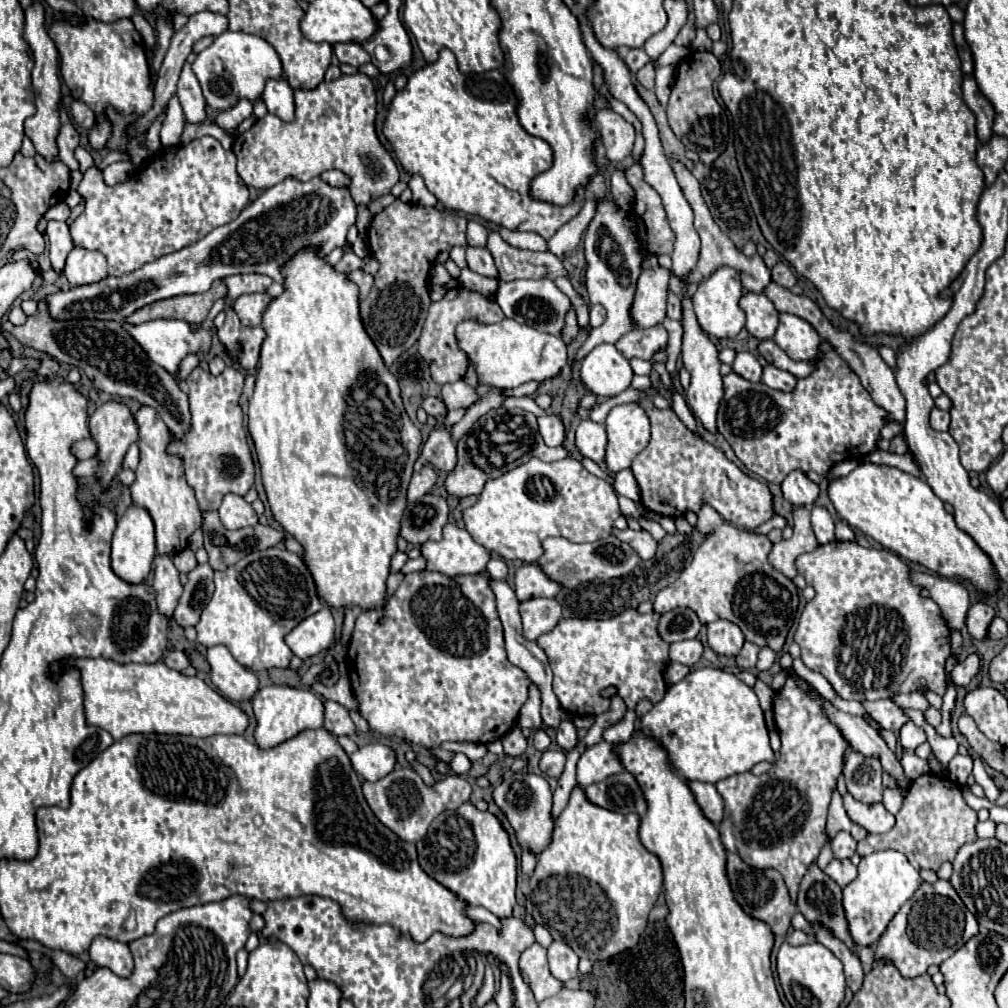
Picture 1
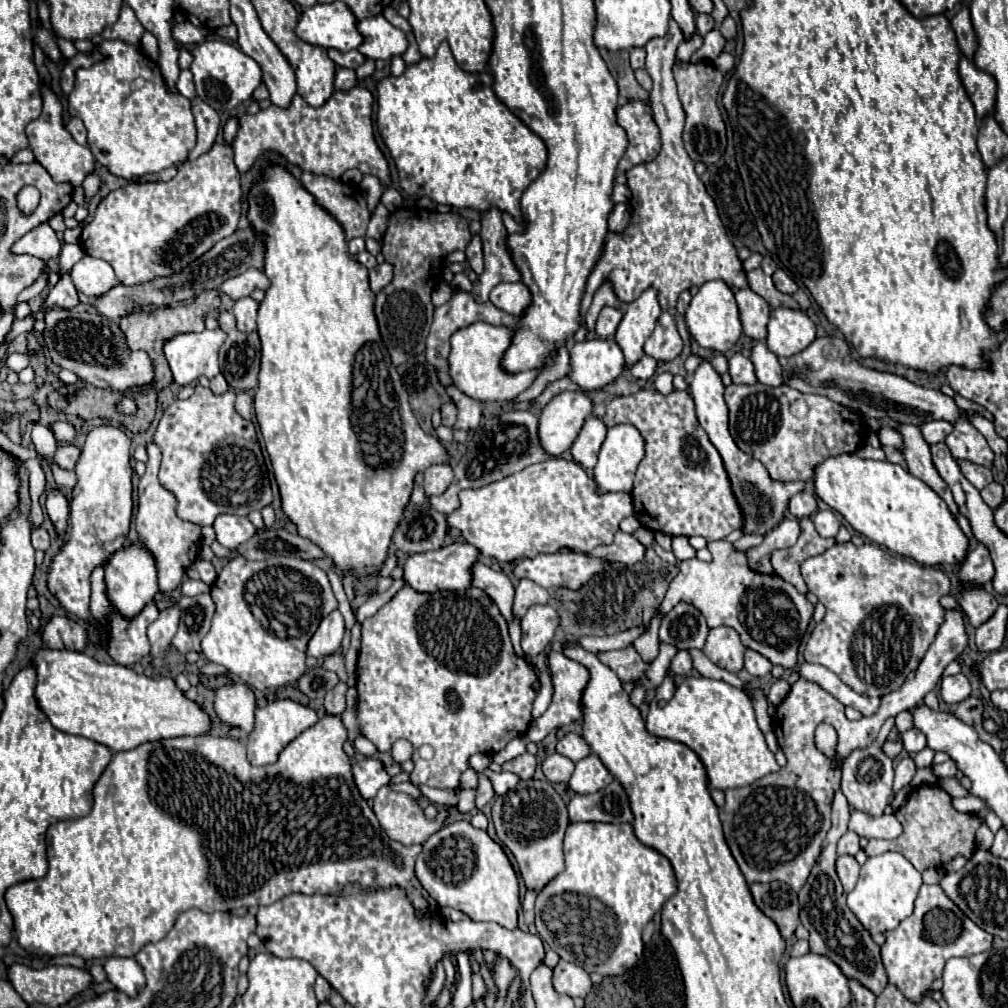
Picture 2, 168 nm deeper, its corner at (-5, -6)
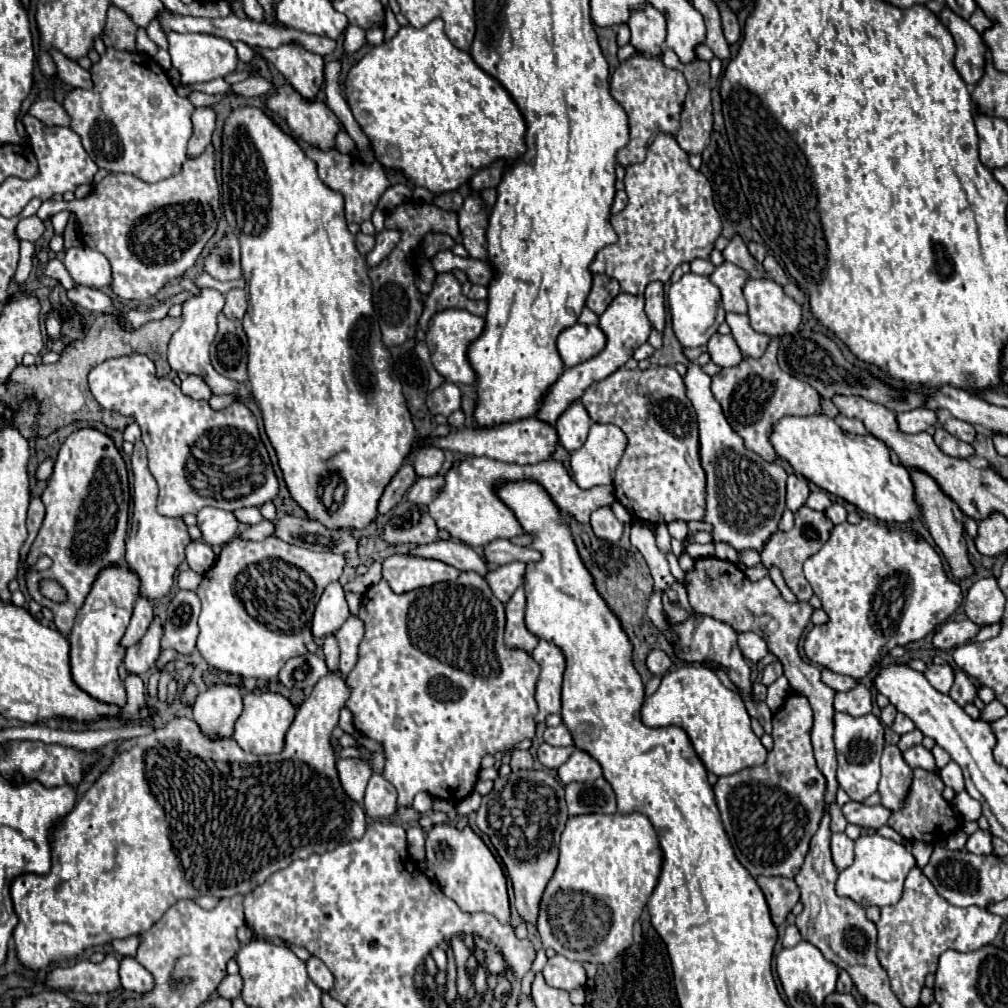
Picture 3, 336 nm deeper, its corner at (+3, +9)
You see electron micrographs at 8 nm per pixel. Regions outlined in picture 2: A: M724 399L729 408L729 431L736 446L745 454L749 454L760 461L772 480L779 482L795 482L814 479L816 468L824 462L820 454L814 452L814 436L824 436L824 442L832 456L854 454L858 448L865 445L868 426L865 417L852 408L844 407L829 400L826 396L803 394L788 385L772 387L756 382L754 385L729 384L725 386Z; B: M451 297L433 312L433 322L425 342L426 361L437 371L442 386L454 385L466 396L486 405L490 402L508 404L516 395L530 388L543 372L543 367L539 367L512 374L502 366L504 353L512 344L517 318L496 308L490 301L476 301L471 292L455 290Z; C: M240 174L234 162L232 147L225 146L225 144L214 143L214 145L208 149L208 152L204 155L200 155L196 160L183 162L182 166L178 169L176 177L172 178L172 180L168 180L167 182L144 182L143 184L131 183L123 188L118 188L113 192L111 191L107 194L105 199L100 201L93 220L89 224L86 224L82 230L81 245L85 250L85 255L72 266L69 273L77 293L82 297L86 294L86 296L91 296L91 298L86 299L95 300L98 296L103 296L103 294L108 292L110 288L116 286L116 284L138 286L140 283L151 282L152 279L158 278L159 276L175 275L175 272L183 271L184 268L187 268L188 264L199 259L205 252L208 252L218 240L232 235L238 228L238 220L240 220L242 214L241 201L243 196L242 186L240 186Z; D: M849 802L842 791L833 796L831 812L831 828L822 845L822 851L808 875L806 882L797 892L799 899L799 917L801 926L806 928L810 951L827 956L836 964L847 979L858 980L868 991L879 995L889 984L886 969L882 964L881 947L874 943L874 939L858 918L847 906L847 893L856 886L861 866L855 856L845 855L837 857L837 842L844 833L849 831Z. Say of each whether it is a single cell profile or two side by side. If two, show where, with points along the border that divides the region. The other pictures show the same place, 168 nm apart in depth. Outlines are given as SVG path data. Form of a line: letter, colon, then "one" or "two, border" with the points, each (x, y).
A: one
B: two, border (514, 327), (492, 325), (481, 320), (460, 327), (451, 336), (447, 358), (453, 384)
C: two, border (85, 254), (88, 253), (103, 259), (113, 269), (119, 283)
D: two, border (837, 857), (834, 869), (842, 887), (847, 892)

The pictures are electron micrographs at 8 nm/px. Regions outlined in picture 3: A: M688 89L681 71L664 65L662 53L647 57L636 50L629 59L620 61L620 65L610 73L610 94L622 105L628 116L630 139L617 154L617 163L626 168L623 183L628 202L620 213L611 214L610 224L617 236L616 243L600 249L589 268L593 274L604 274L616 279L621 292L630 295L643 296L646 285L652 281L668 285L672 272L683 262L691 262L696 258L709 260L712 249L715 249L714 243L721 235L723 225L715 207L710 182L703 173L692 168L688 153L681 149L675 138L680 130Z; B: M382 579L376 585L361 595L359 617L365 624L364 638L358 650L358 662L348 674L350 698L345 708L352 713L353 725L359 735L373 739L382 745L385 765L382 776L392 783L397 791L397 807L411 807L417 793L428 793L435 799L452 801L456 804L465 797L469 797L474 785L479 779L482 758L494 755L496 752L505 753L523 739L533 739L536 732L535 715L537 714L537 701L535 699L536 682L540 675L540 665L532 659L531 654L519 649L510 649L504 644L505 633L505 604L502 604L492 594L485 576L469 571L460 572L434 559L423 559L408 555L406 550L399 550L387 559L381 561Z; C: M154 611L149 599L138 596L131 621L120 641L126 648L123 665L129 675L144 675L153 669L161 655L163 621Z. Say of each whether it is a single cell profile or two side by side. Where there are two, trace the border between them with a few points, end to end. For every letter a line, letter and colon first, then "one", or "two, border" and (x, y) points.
A: two, border (674, 136), (668, 132), (660, 132), (647, 147), (645, 158), (626, 168)
B: two, border (461, 572), (454, 580), (448, 583), (435, 583), (402, 593), (393, 592), (382, 578)
C: two, border (156, 615), (139, 640), (126, 648)

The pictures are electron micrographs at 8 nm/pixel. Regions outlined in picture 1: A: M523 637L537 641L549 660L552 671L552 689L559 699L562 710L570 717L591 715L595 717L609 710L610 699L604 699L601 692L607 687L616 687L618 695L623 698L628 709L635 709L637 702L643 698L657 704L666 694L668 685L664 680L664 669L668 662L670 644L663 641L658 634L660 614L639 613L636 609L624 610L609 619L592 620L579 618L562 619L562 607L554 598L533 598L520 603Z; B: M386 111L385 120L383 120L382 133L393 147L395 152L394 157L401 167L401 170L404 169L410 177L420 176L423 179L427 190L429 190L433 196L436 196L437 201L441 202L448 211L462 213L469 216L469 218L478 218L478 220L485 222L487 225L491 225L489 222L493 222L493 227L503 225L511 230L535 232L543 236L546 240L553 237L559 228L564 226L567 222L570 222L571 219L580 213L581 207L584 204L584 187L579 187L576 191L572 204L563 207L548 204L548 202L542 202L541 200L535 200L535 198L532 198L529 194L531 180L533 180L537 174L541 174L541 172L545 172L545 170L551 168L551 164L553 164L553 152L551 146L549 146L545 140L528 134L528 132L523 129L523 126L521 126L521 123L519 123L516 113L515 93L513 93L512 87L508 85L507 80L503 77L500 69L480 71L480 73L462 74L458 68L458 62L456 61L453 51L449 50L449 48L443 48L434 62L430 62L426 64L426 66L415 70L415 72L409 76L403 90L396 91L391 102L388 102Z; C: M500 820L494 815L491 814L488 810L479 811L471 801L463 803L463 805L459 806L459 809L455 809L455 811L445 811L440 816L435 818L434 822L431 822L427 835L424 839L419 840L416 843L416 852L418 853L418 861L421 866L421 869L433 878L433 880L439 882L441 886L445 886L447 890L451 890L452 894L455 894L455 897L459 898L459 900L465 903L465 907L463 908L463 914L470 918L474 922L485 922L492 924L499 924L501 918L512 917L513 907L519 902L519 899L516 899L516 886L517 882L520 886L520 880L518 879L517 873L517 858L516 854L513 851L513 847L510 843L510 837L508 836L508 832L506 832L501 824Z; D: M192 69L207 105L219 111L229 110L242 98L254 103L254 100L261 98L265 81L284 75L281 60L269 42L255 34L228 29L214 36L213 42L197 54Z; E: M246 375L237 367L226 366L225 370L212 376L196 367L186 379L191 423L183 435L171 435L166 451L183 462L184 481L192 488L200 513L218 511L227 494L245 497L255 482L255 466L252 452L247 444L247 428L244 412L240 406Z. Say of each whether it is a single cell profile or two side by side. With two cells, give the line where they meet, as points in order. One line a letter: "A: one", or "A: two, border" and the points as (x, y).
A: two, border (561, 618), (549, 630), (537, 640)
B: one
C: two, border (465, 903), (483, 905), (499, 919)
D: one
E: one

